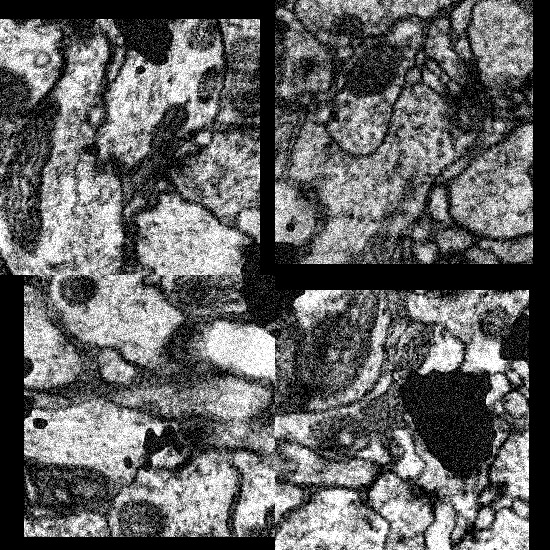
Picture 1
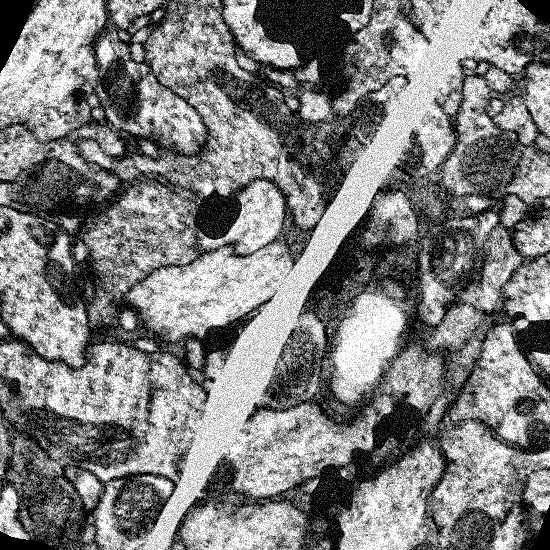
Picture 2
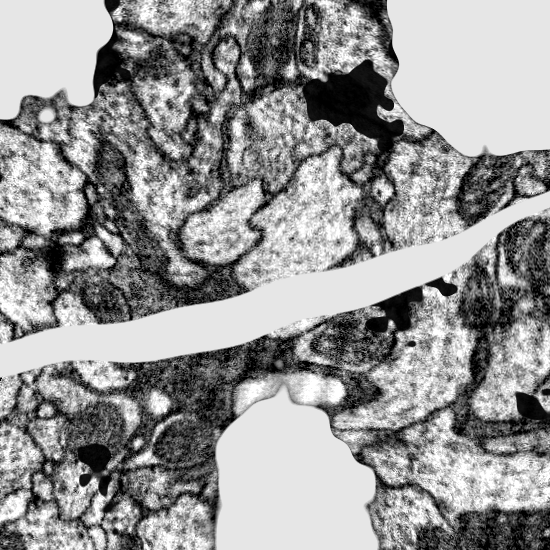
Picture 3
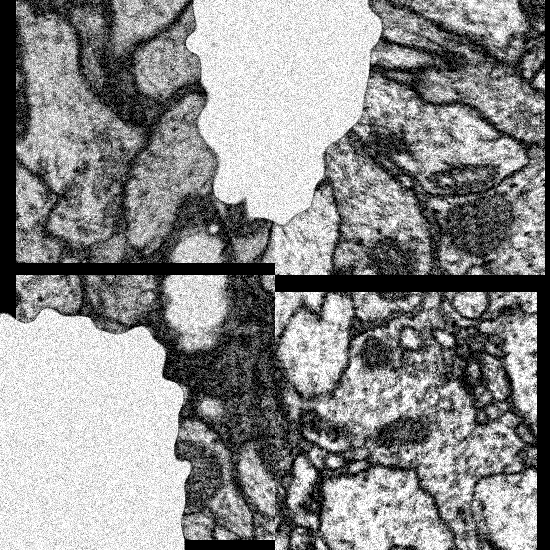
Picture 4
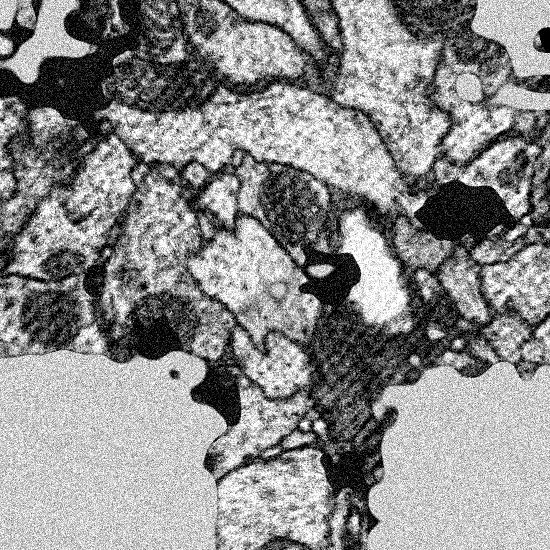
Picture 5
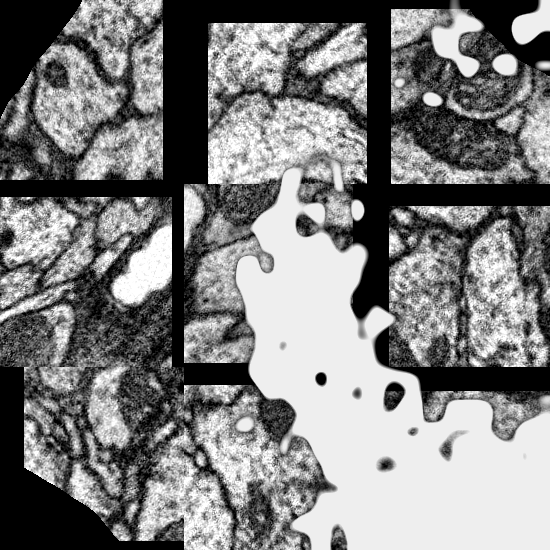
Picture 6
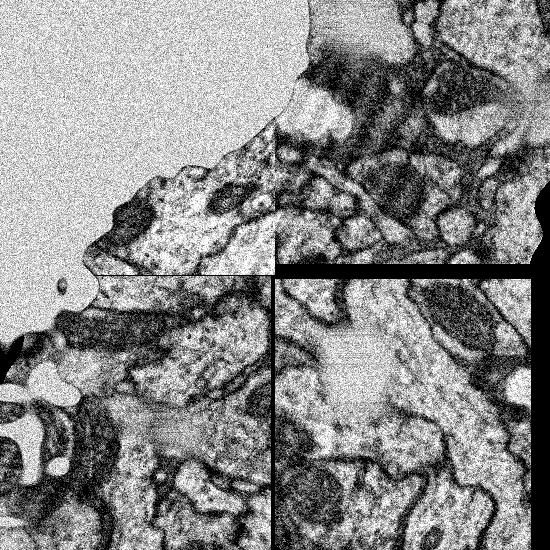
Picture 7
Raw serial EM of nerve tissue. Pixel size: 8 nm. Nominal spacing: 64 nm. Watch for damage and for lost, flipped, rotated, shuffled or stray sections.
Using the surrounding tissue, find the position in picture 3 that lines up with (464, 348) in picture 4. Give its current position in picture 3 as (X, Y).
(178, 70)

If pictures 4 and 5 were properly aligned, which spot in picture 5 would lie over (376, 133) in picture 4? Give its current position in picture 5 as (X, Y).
(111, 209)

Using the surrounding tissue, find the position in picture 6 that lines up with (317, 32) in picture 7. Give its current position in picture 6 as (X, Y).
(199, 295)

